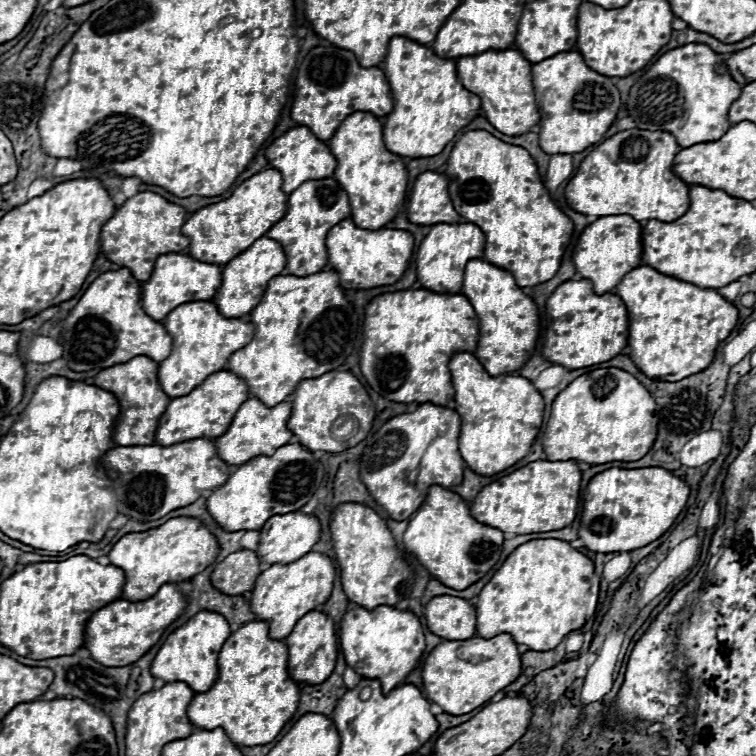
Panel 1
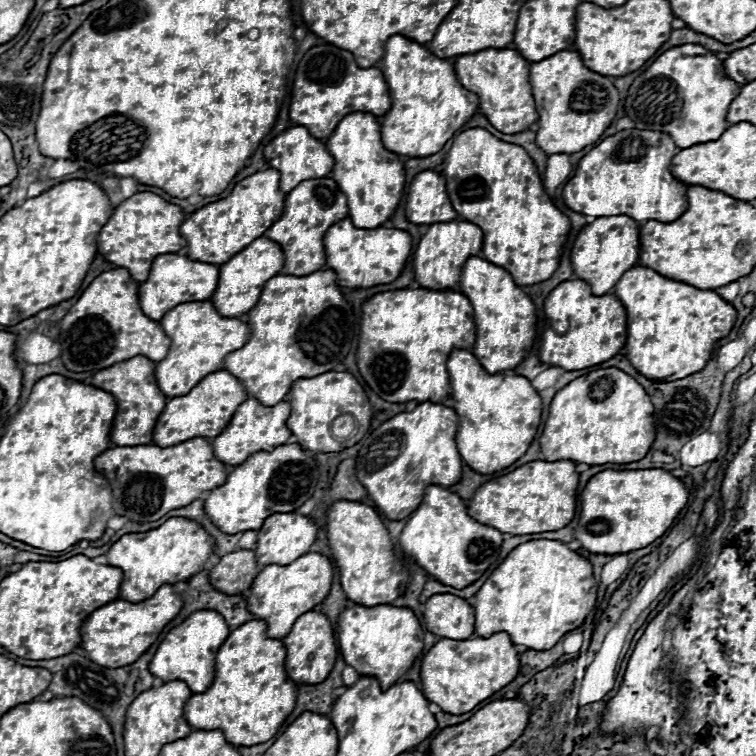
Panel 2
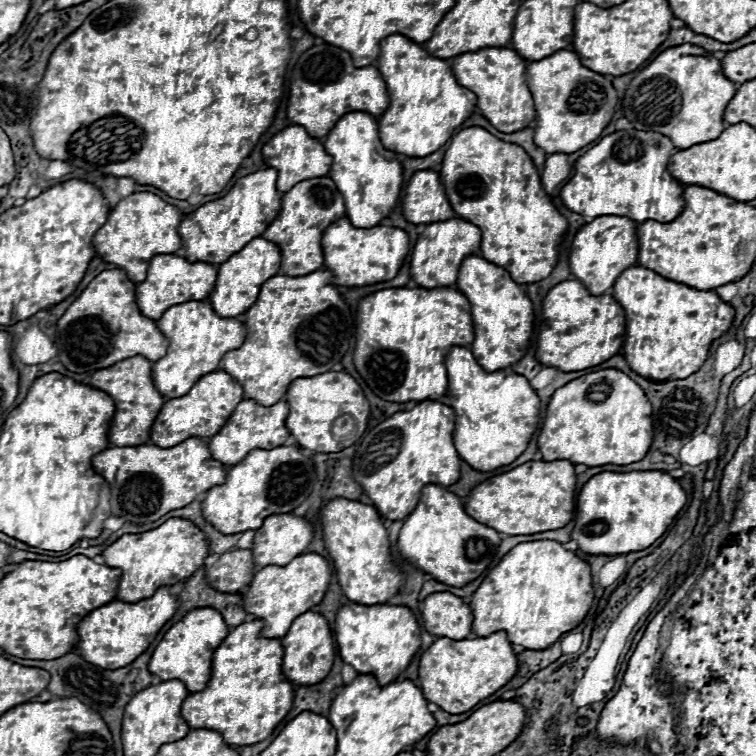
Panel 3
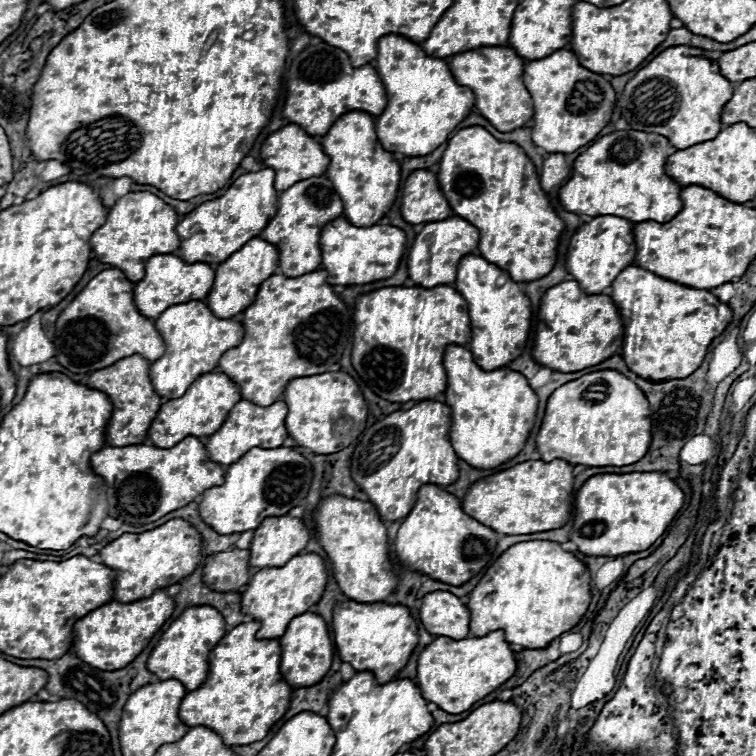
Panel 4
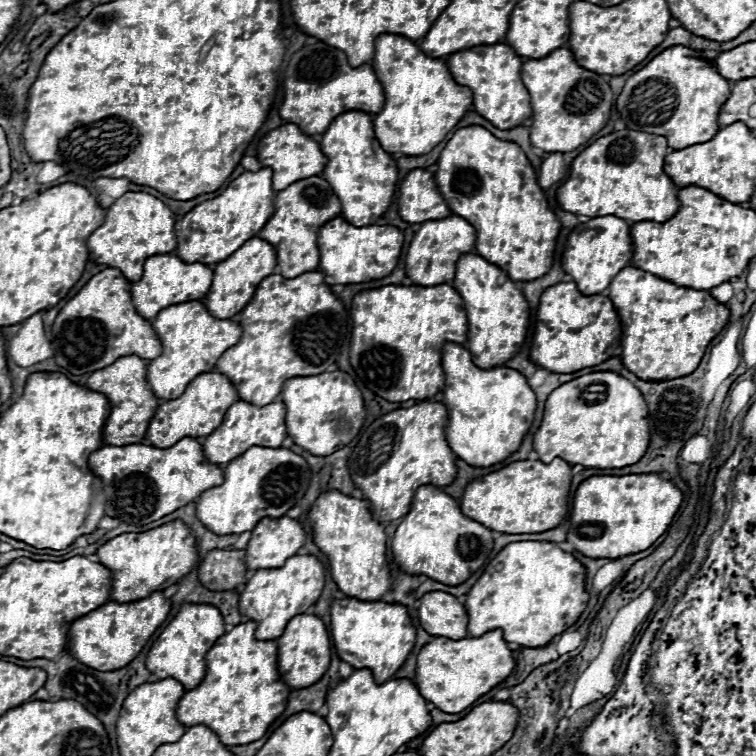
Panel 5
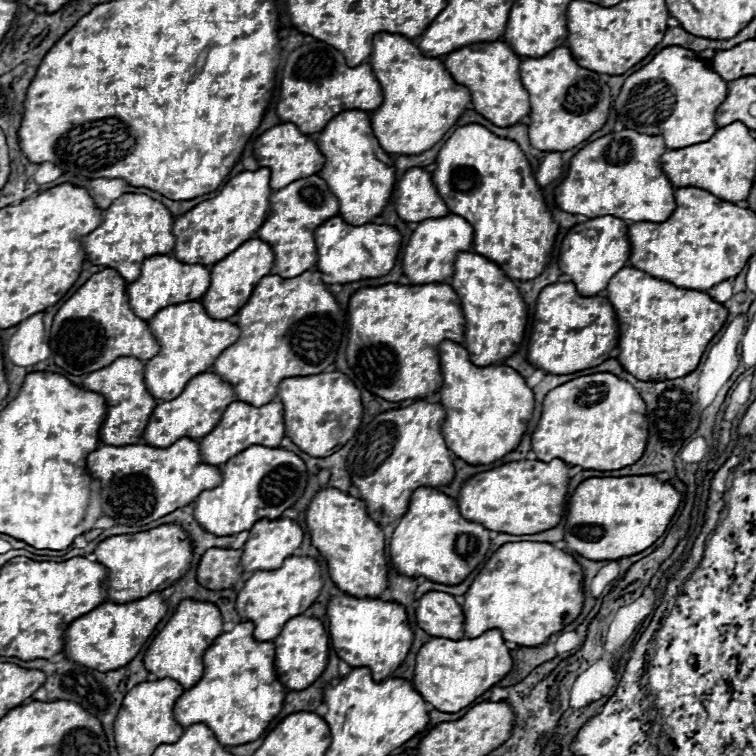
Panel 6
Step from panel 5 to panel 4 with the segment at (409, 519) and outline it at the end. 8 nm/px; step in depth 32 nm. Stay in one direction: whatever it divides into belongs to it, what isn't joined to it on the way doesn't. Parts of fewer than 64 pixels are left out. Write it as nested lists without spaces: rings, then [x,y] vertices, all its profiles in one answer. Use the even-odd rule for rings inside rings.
[[[422,486],[416,506],[398,530],[394,550],[398,560],[410,570],[428,574],[432,580],[450,586],[462,586],[492,562],[496,544],[498,534],[464,514],[462,504],[454,494],[438,486]]]

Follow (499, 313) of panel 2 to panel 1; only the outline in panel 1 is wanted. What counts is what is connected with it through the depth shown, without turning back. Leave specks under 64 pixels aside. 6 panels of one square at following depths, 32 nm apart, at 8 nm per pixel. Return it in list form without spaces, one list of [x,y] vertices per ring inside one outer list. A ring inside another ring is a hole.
[[[484,260],[468,262],[462,294],[470,300],[480,320],[480,340],[474,356],[492,376],[518,372],[532,358],[530,352],[534,354],[540,336],[540,318],[534,300],[526,296],[520,286],[516,286],[510,272]]]

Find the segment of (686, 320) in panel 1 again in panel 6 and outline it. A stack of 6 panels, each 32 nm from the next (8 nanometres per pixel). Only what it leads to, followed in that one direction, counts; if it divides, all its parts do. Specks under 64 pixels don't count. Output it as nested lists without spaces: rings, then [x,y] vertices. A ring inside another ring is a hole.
[[[628,266],[614,274],[606,288],[606,296],[612,302],[620,322],[620,364],[640,380],[674,380],[696,370],[706,346],[728,320],[728,310],[706,292],[678,288]]]

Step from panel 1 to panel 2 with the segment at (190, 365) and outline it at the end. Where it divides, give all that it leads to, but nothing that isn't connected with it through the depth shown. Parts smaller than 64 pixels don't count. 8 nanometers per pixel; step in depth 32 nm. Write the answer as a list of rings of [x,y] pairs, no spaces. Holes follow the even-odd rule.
[[[210,300],[178,304],[170,312],[166,312],[166,316],[160,320],[160,326],[172,340],[168,356],[156,364],[158,386],[168,398],[188,394],[198,382],[202,382],[202,378],[212,372],[218,372],[224,364],[224,358],[232,350],[244,346],[252,334],[246,322],[238,318],[220,316]]]

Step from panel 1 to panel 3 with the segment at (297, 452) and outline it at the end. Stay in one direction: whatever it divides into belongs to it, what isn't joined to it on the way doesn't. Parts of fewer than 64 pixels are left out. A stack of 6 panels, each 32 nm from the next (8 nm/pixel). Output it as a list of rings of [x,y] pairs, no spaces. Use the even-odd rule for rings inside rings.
[[[278,446],[274,450],[252,450],[242,462],[234,464],[222,486],[214,486],[202,500],[204,518],[222,534],[238,534],[258,530],[264,518],[286,514],[298,508],[312,492],[316,482],[314,462],[294,446]]]

